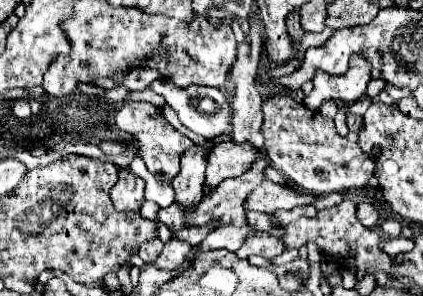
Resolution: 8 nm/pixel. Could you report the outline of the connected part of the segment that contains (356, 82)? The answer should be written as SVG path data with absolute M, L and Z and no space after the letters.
M351 57L349 73L345 73L345 77L329 77L327 73L317 73L313 79L315 87L311 95L303 99L303 103L313 111L317 111L325 101L349 105L365 95L365 87L371 79L369 71L371 65L363 57Z

